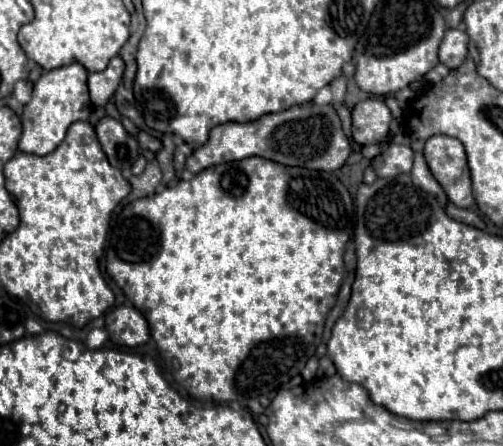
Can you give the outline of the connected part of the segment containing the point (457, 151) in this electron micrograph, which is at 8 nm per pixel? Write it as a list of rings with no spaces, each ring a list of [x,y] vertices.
[[[432,136],[426,140],[424,156],[432,176],[448,194],[448,200],[460,208],[472,208],[472,180],[462,142],[450,136]]]

